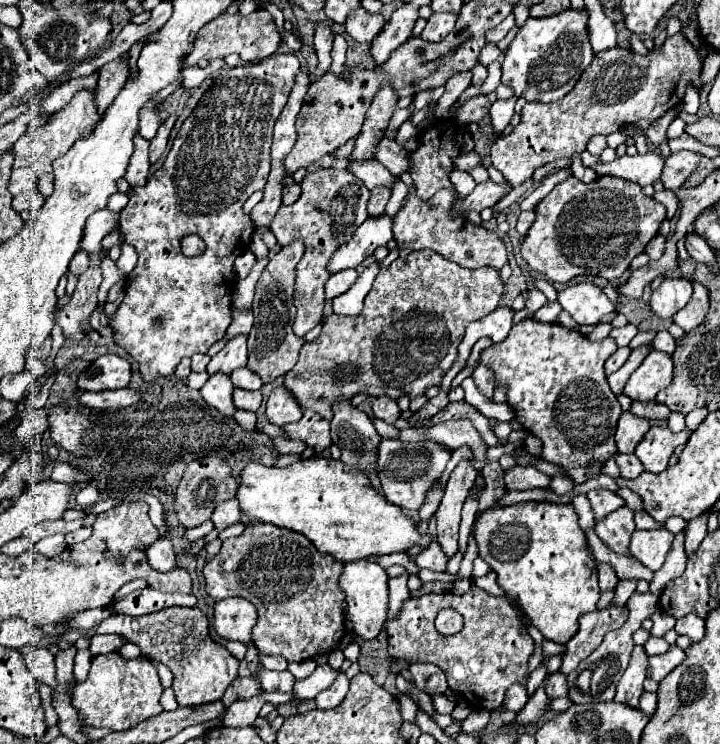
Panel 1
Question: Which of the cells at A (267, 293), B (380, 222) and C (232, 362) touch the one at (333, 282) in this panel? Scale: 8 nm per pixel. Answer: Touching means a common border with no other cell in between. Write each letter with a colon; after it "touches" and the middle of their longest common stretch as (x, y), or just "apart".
A: apart
B: touches (343, 269)
C: apart

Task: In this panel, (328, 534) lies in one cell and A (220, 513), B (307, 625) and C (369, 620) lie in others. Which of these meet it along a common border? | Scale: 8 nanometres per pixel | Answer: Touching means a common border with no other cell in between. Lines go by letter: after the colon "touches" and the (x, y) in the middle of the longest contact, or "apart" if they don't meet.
A: touches (238, 505)
B: touches (303, 535)
C: touches (357, 559)

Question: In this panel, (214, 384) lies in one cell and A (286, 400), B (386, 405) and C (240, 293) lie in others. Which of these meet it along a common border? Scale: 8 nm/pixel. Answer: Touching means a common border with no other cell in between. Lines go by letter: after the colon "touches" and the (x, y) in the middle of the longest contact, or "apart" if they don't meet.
A: apart
B: apart
C: apart

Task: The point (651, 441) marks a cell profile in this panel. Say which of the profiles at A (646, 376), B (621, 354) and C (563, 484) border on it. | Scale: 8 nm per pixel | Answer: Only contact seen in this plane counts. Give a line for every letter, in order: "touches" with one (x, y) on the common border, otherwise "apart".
A: apart
B: apart
C: apart

